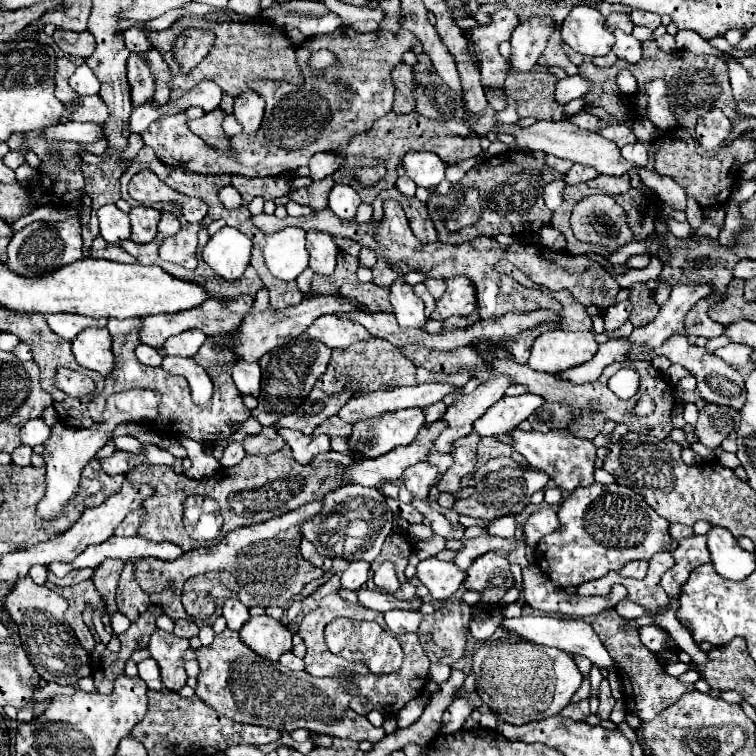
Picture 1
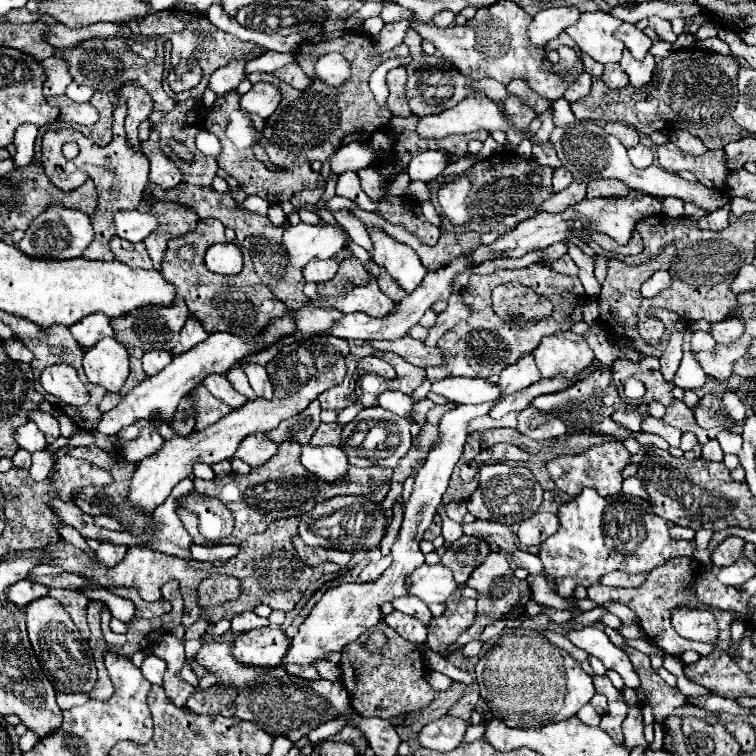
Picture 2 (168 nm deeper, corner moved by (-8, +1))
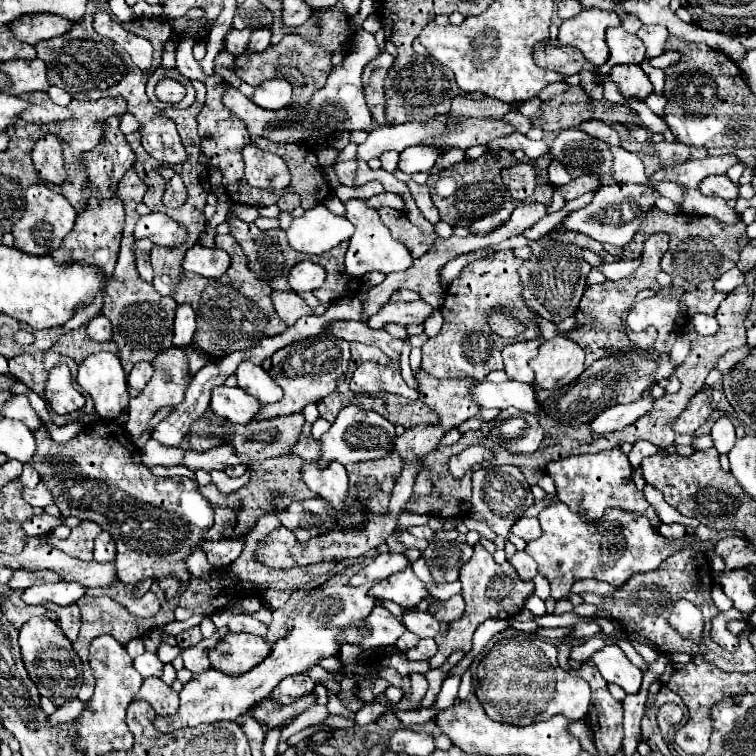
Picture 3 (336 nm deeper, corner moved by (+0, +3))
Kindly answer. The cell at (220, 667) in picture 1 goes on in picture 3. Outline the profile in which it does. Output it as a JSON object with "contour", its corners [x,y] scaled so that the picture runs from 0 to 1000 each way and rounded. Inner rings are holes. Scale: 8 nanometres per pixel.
{"contour":[[[410,915],[407,921],[399,921],[392,926],[392,931],[386,929],[384,934],[365,934],[365,926],[357,926],[357,923],[349,923],[347,929],[341,929],[328,944],[349,958],[354,966],[360,963],[370,963],[376,958],[381,958],[381,952],[389,952],[394,944],[410,939],[413,934],[418,931],[418,918]]]}

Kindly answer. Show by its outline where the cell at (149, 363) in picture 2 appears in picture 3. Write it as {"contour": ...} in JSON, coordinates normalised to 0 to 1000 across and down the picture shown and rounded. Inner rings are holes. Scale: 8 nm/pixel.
{"contour":[[[180,479],[177,487],[175,487],[175,492],[172,492],[172,497],[169,497],[169,511],[175,516],[185,519],[196,508],[196,503],[201,500],[201,495],[204,495],[201,479]]]}

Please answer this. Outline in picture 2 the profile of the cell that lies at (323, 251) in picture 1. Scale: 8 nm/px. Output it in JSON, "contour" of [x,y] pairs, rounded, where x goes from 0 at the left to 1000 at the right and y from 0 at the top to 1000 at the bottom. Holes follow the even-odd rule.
{"contour":[[[434,341],[434,344],[415,344],[415,347],[407,347],[399,357],[402,362],[402,370],[405,373],[434,373],[437,368],[442,368],[442,362],[447,360],[447,347],[442,341]]]}

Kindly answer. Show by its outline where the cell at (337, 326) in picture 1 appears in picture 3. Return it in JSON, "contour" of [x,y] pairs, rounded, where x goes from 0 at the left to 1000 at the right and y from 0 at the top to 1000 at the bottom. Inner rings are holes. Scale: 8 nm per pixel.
{"contour":[[[362,386],[360,399],[370,423],[376,423],[378,431],[386,431],[399,418],[415,415],[415,410],[392,386]]]}

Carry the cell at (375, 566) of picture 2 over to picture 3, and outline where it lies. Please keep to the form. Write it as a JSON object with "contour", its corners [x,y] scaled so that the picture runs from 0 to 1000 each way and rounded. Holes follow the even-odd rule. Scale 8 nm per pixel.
{"contour":[[[500,733],[489,746],[484,746],[474,759],[468,759],[463,765],[463,772],[474,775],[474,772],[487,770],[487,767],[513,765],[516,759],[532,754],[537,746],[542,749],[542,743],[534,733]]]}

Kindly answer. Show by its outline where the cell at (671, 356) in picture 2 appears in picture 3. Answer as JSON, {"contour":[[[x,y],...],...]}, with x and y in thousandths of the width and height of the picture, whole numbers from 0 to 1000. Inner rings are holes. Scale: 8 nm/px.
{"contour":[[[857,511],[844,529],[839,529],[833,534],[815,534],[815,537],[799,542],[788,556],[783,556],[783,563],[780,563],[783,574],[796,577],[804,571],[815,571],[825,563],[839,561],[852,548],[857,548],[865,537],[865,526],[860,524],[860,519],[862,519],[862,511]]]}

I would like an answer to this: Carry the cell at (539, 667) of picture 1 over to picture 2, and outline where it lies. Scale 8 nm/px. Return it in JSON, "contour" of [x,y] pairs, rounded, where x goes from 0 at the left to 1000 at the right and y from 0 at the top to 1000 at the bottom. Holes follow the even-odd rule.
{"contour":[[[661,841],[630,878],[630,899],[646,942],[675,963],[714,963],[749,952],[788,918],[767,878],[717,841]]]}

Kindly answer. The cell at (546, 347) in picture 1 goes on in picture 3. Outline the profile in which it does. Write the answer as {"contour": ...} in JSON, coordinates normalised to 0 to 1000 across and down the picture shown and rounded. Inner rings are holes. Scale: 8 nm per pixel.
{"contour":[[[746,442],[717,450],[712,471],[701,476],[709,495],[706,508],[722,516],[749,511],[772,492],[772,460]]]}

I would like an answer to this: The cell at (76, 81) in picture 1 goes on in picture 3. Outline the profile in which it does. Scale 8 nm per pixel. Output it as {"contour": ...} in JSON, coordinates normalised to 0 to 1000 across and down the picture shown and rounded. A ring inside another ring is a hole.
{"contour":[[[69,114],[66,119],[63,119],[63,127],[74,135],[74,138],[79,138],[79,140],[90,140],[93,135],[95,135],[95,127],[93,127],[93,122],[87,122],[87,119],[79,119],[77,114]]]}

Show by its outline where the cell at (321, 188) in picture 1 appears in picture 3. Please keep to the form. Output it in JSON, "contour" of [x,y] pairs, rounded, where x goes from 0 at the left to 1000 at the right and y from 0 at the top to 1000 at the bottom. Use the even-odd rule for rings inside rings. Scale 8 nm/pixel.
{"contour":[[[376,257],[368,265],[368,275],[373,280],[386,280],[392,272],[397,272],[397,257]]]}

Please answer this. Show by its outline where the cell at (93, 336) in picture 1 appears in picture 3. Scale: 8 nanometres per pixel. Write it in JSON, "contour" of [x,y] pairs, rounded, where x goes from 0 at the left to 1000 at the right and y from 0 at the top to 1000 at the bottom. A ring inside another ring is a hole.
{"contour":[[[130,466],[116,471],[103,484],[101,505],[116,519],[135,553],[151,556],[169,537],[167,497],[161,481],[148,466]]]}

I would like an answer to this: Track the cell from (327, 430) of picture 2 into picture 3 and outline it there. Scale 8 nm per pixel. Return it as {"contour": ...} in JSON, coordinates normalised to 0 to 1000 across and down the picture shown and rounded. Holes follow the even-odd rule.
{"contour":[[[405,558],[399,563],[399,574],[397,574],[392,590],[386,593],[386,598],[397,601],[402,608],[418,608],[418,603],[423,603],[423,582],[413,582],[410,569],[413,569],[413,561]]]}

